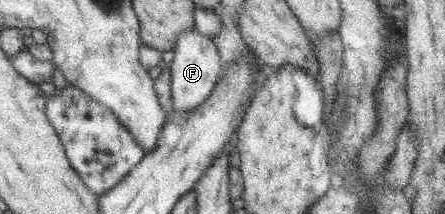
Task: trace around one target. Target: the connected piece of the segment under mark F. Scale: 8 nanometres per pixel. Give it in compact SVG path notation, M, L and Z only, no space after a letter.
M195 29L185 30L177 36L172 61L168 66L172 108L176 113L186 113L199 106L209 96L222 72L214 40L211 37L202 36Z

